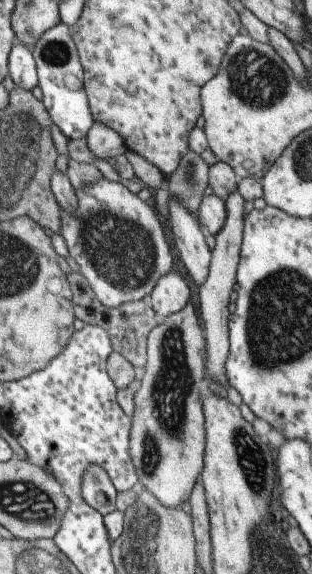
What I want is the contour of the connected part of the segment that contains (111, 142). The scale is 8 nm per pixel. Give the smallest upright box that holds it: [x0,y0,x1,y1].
[85,121,126,161]

